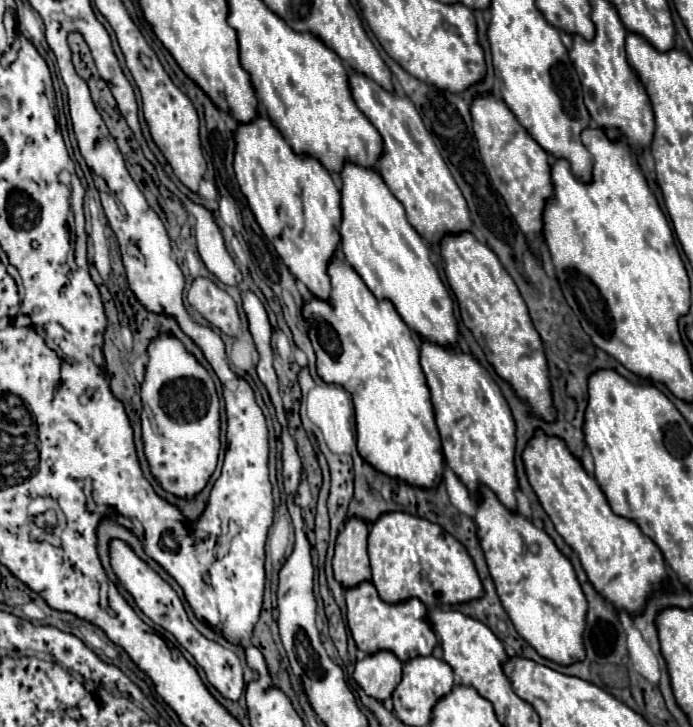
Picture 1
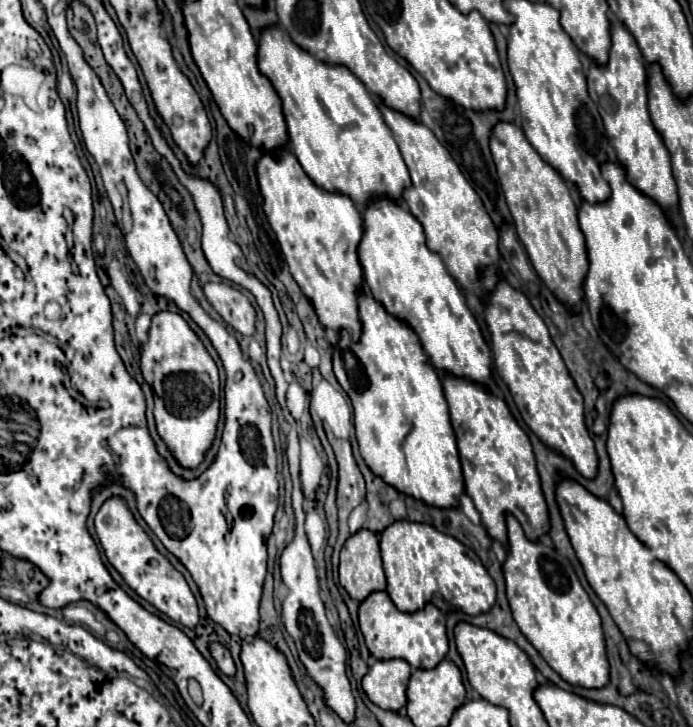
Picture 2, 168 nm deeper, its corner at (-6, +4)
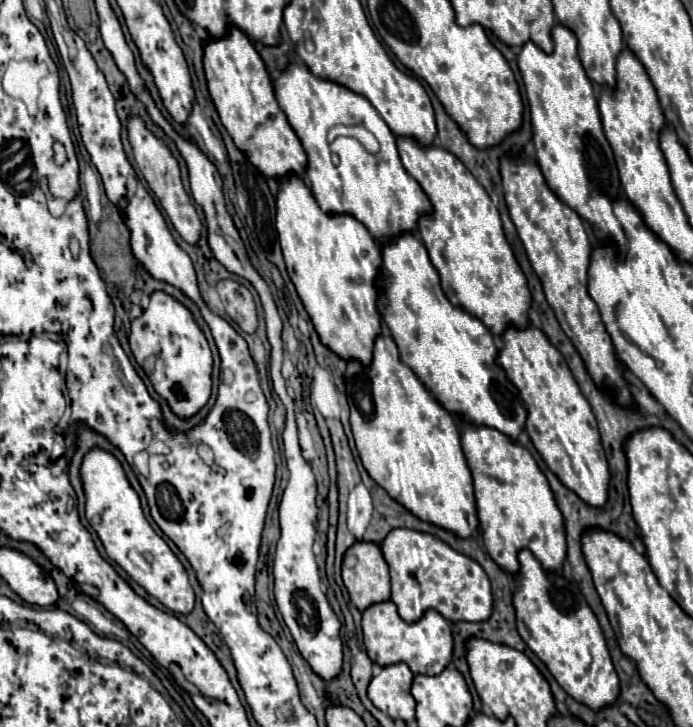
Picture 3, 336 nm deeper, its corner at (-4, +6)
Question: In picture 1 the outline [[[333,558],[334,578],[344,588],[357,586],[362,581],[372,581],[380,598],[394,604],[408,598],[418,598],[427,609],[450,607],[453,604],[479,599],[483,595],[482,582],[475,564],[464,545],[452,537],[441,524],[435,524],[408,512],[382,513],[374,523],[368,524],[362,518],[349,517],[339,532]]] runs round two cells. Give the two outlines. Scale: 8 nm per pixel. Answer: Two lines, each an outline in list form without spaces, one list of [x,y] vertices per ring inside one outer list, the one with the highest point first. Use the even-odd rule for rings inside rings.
[[[408,512],[382,513],[370,524],[367,554],[371,564],[371,581],[384,602],[394,604],[418,598],[427,609],[479,599],[482,582],[464,545],[452,537],[441,524],[435,524]]]
[[[349,517],[337,536],[333,573],[344,588],[371,581],[371,564],[367,554],[369,527],[370,524],[362,518]]]

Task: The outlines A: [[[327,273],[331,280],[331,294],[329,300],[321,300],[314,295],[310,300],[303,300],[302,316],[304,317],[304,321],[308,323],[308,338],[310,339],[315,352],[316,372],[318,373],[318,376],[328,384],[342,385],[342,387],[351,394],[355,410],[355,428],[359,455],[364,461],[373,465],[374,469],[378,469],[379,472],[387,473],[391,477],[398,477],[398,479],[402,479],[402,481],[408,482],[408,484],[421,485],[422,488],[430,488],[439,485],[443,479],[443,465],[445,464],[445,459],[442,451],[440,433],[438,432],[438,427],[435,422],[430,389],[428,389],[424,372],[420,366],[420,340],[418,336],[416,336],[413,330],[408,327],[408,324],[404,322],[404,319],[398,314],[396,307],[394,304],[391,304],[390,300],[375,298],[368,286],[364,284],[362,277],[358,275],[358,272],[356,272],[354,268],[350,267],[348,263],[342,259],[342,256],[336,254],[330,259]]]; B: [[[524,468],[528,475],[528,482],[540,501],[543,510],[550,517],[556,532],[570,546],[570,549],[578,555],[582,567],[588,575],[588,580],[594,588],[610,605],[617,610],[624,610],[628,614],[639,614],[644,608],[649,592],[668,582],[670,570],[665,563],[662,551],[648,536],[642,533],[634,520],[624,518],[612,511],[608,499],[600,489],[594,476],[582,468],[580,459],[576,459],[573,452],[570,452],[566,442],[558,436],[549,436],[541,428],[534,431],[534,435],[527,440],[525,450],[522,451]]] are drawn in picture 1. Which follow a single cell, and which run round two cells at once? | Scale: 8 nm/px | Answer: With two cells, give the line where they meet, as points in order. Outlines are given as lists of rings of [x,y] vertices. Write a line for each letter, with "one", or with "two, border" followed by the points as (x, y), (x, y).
A: one
B: one

